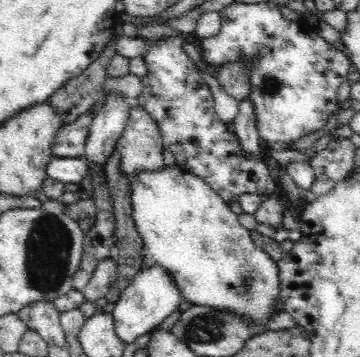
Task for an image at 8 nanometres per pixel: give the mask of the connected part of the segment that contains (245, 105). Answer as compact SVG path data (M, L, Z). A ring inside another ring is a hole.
M246 96L239 102L238 114L231 124L243 152L250 154L250 157L263 157L265 149L260 145L260 135L257 131L257 120L255 117L254 103Z

